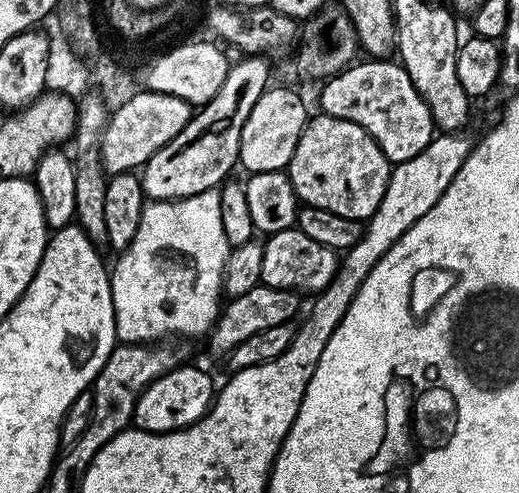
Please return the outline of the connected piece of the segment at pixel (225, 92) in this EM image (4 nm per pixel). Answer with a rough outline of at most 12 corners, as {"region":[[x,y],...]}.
{"region":[[264,54],[219,93],[145,162],[150,200],[220,188],[271,83]]}

